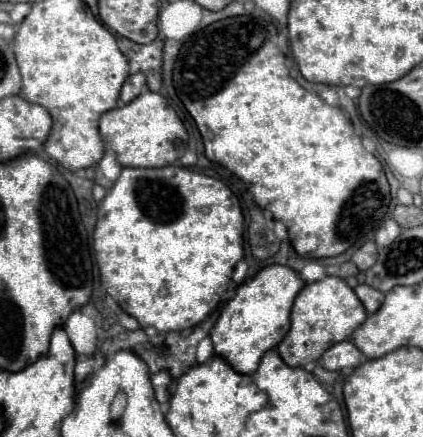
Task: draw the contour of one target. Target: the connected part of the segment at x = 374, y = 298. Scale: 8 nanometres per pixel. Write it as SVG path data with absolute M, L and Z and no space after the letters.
M357 285L357 287L355 287L355 293L357 293L357 297L363 301L367 313L377 311L377 309L381 307L383 299L385 299L385 295L383 295L381 291L377 291L377 289L369 287L369 285Z

